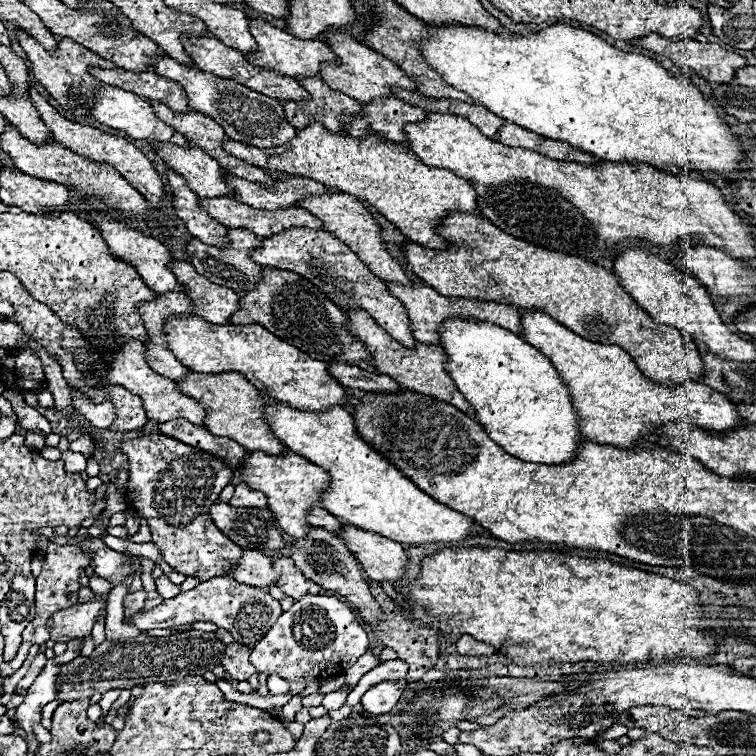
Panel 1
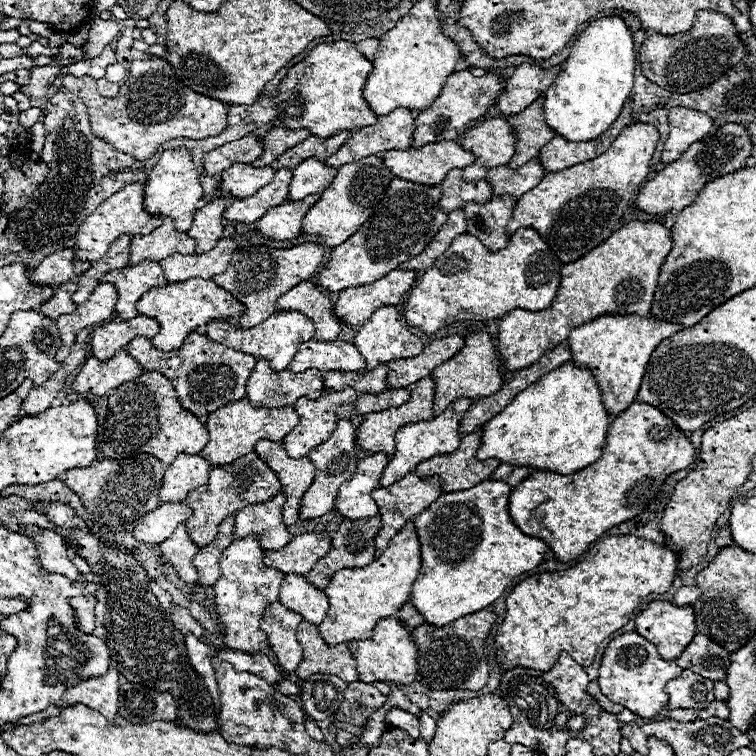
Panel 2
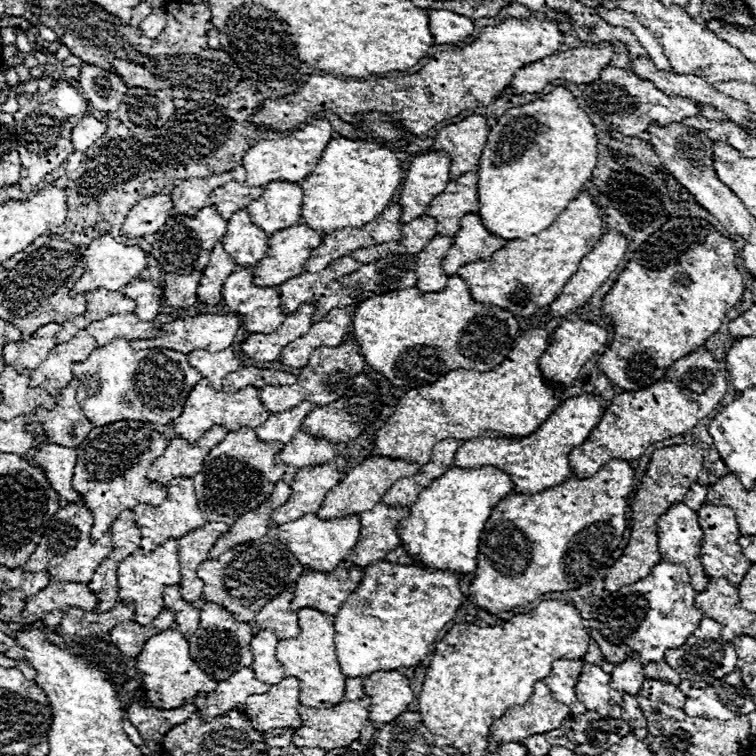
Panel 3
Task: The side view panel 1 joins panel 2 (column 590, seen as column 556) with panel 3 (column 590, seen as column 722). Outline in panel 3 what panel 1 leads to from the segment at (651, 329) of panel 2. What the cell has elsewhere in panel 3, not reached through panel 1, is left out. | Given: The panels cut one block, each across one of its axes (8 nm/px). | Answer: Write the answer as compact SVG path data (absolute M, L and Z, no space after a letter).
M580 394L568 398L560 404L548 420L530 436L524 438L472 438L462 442L454 456L454 466L458 468L482 468L482 466L496 466L512 478L516 484L516 494L528 492L542 492L562 484L570 478L572 470L568 464L568 454L574 446L580 446L592 432L592 428L600 422L604 414L602 398L596 394Z

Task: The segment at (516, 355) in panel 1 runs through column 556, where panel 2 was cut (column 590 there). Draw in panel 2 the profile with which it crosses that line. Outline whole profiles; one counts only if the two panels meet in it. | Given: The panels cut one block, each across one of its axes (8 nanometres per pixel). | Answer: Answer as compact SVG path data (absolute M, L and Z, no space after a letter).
M566 362L522 390L500 414L484 424L476 460L496 458L502 464L568 476L600 458L610 422L612 416L608 416L602 406L602 396L592 372Z

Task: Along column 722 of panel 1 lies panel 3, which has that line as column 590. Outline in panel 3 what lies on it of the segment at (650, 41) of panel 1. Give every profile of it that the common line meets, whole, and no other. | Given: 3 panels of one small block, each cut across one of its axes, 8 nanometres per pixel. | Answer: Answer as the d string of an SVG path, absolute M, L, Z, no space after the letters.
M602 46L602 48L572 48L572 50L566 50L566 52L556 52L544 60L538 60L538 62L532 62L524 68L520 68L508 90L510 94L536 94L536 92L542 92L544 86L548 86L550 82L554 80L568 80L568 82L574 82L574 84L590 84L594 82L596 78L600 78L600 70L604 70L604 66L610 64L610 56L616 52L616 46Z

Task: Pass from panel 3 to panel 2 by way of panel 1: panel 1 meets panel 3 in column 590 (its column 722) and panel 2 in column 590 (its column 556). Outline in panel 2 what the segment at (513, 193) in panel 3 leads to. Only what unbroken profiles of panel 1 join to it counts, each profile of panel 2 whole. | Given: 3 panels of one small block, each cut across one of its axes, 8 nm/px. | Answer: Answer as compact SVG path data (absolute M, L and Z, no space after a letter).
M618 16L594 20L572 44L562 68L560 76L544 92L544 120L558 136L570 142L594 140L618 118L632 92L636 68L632 32Z

